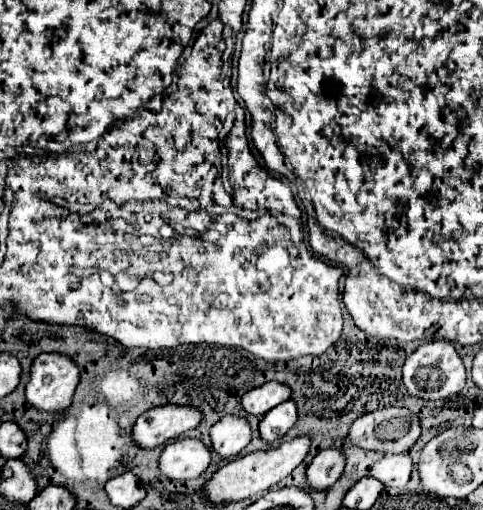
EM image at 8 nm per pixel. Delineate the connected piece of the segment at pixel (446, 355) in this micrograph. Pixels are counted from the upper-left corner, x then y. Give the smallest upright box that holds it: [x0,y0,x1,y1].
[402,340,466,400]

